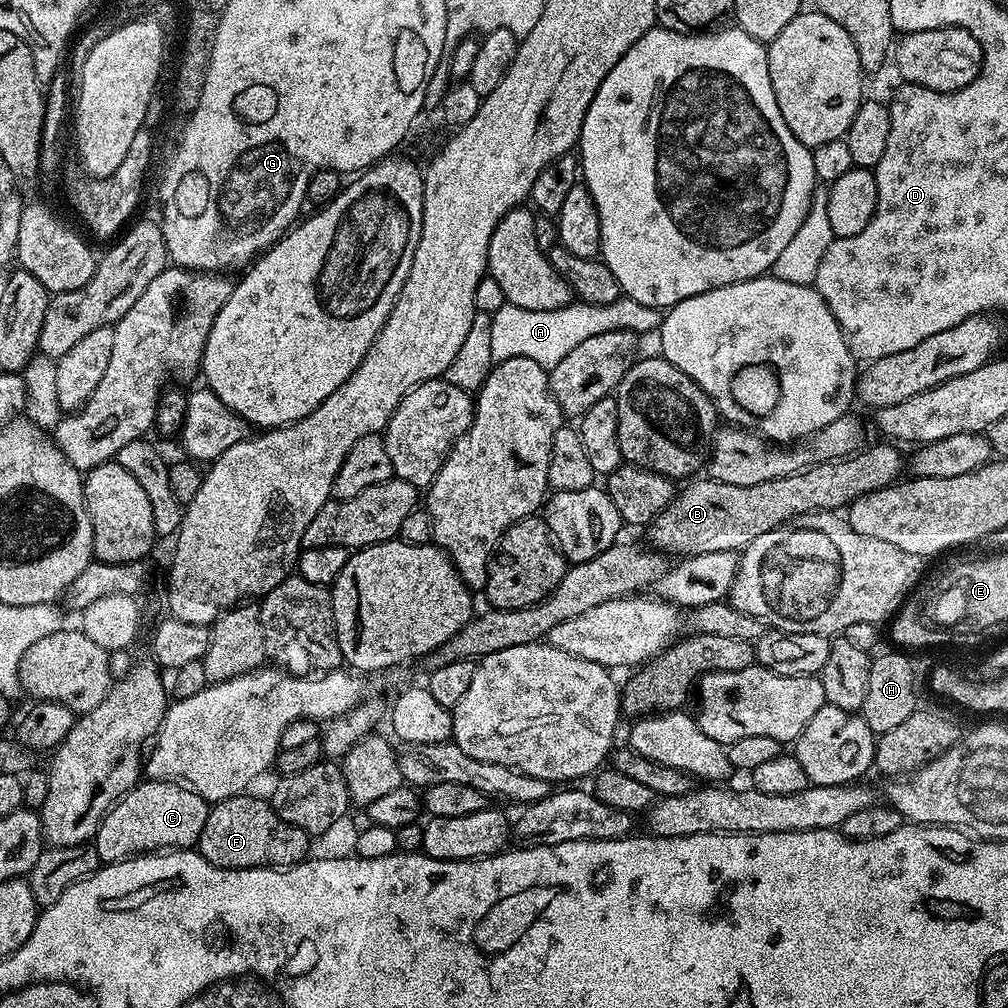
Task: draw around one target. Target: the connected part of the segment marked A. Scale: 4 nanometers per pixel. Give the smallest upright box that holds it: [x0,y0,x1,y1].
[490,295,662,370]

